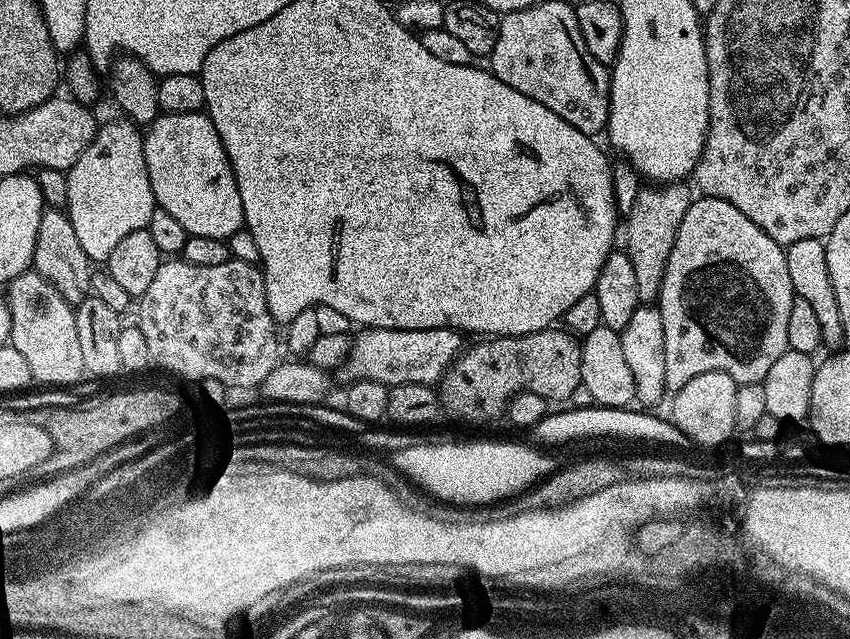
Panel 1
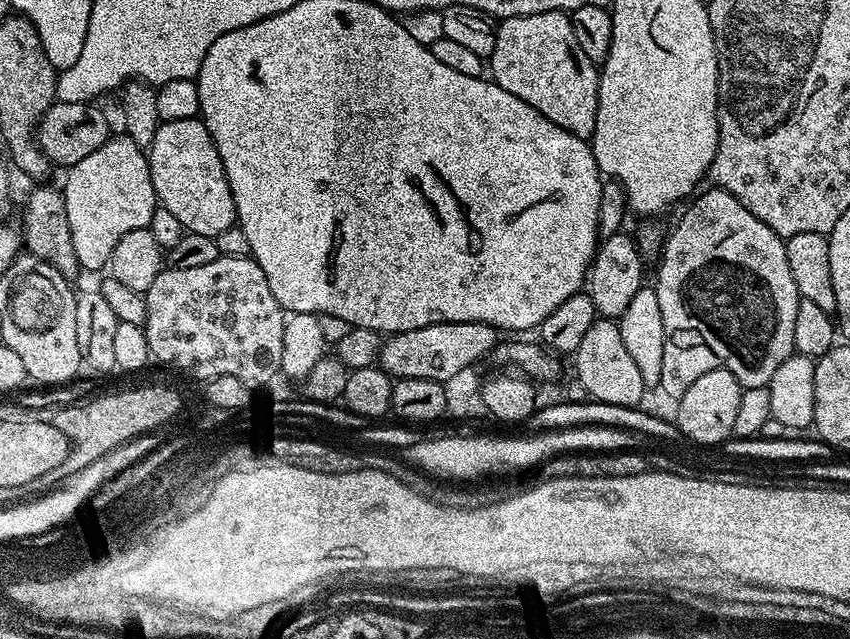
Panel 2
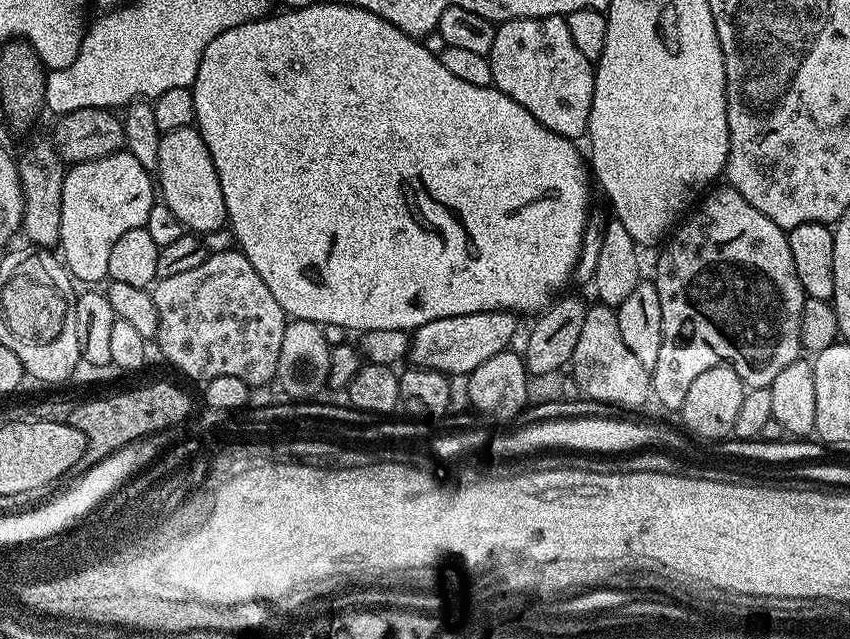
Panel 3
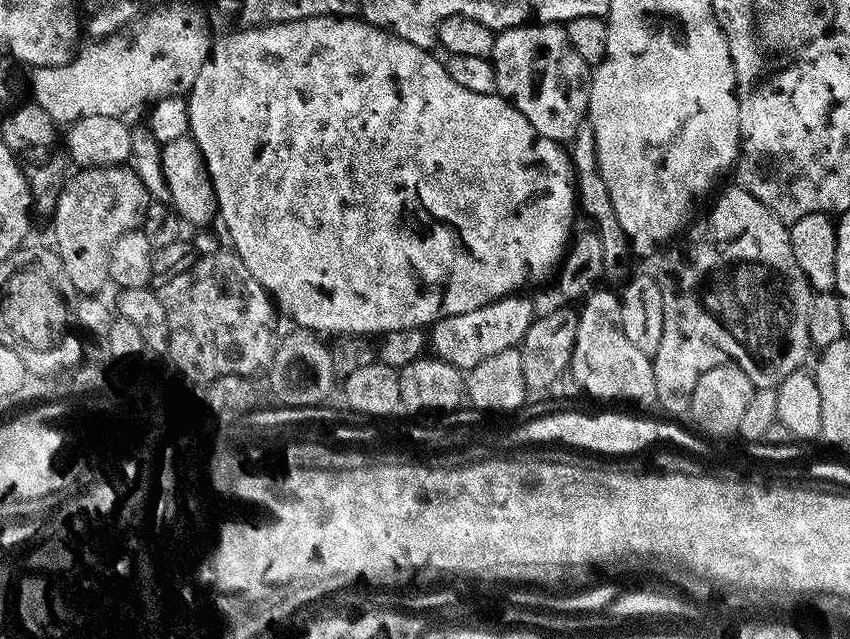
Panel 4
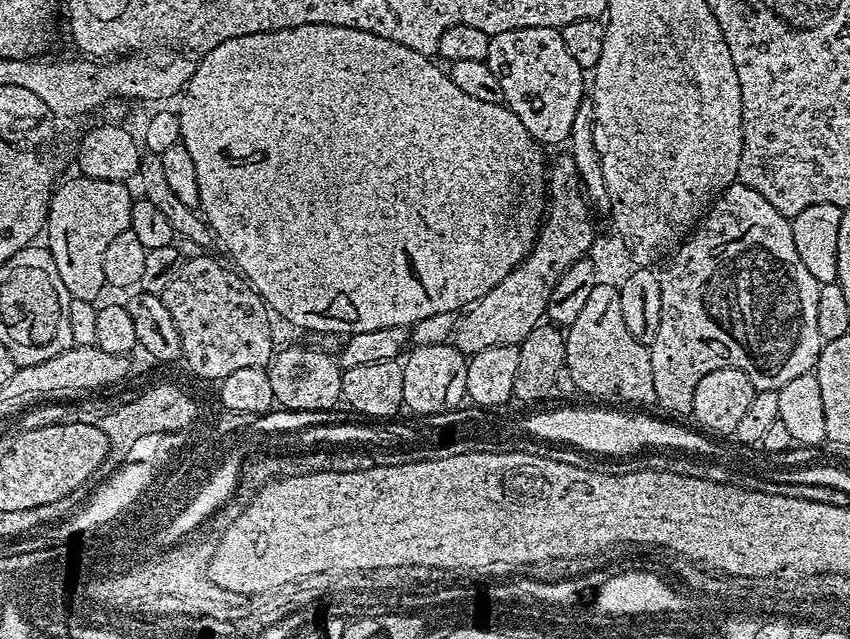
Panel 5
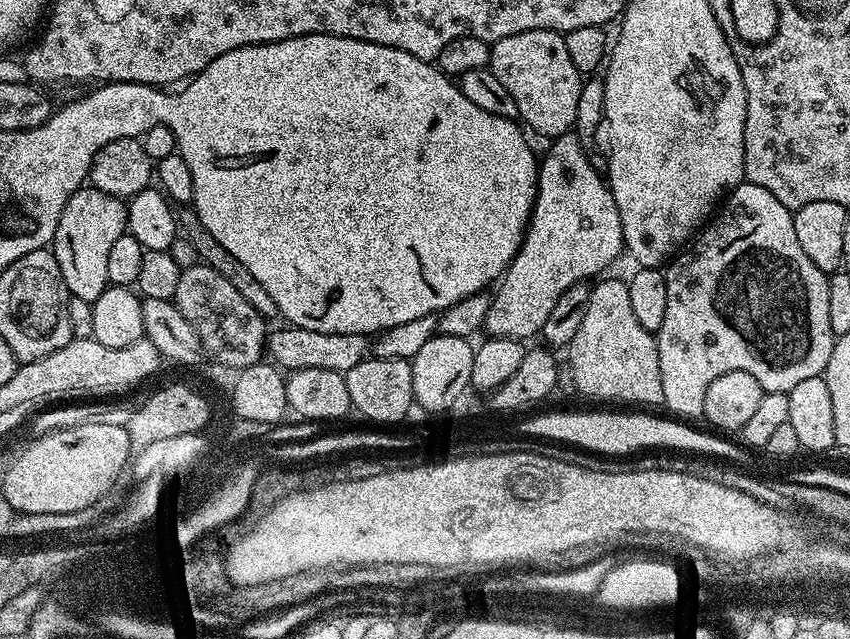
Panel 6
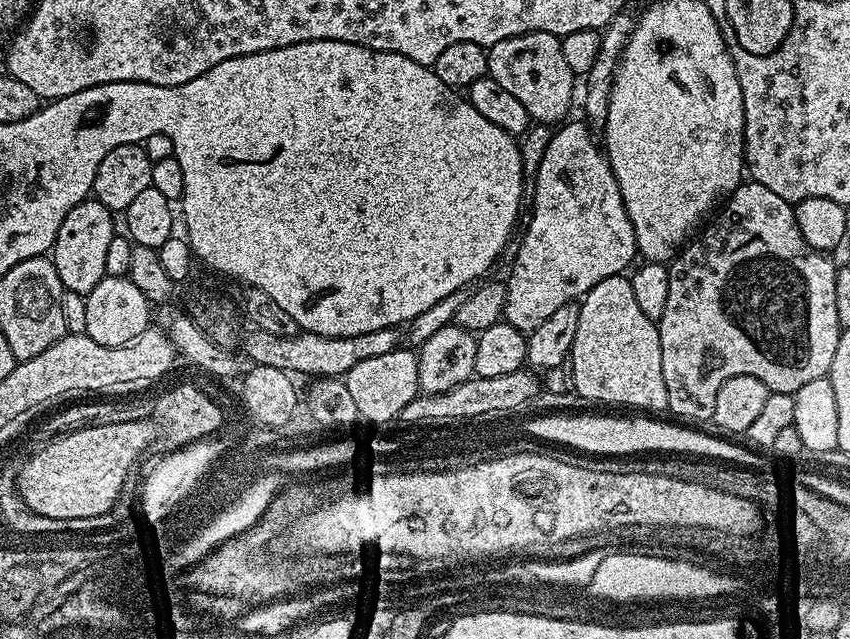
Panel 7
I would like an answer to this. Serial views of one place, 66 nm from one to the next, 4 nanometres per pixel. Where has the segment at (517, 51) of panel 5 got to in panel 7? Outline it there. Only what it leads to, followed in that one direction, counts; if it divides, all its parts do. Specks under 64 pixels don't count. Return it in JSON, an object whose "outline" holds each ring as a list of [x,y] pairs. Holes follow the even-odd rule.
{"outline":[[[527,32],[491,45],[487,53],[488,75],[494,78],[494,82],[498,82],[498,86],[514,94],[522,106],[526,106],[533,121],[556,126],[569,115],[567,112],[572,104],[574,77],[562,55],[560,37],[545,32]]]}

